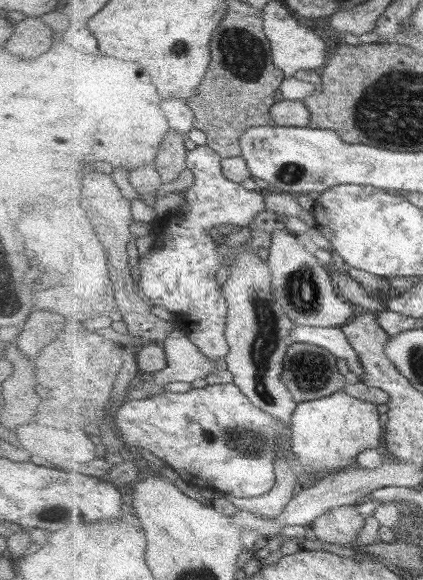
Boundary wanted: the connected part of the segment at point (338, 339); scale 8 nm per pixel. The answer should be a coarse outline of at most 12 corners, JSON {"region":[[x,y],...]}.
{"region":[[296,324],[291,343],[310,343],[345,359],[357,377],[360,357],[341,326]]}

